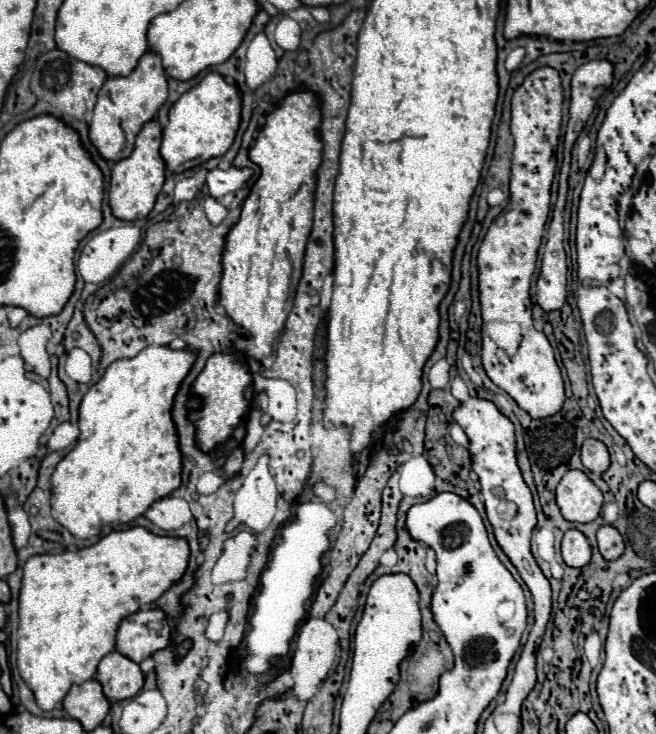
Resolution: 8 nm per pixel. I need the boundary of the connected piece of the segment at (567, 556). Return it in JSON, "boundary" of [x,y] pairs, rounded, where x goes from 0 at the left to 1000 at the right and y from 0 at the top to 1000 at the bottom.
{"boundary":[[[869,721],[860,726],[857,762],[866,772],[890,772],[899,764],[899,743],[884,723]]]}

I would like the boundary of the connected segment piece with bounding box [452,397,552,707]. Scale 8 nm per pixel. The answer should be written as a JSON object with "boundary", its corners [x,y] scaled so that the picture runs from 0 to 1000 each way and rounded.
{"boundary":[[[713,544],[692,560],[692,574],[707,584],[707,590],[716,598],[716,620],[720,620],[720,642],[732,650],[735,674],[738,674],[738,691],[744,710],[753,718],[753,729],[765,751],[774,756],[799,794],[805,797],[814,822],[814,849],[805,865],[805,873],[793,890],[793,898],[787,903],[784,925],[771,941],[771,958],[780,963],[793,963],[796,955],[805,950],[805,944],[817,933],[817,884],[826,873],[832,849],[840,842],[841,804],[835,789],[826,783],[823,772],[817,770],[811,753],[808,753],[808,729],[817,715],[817,696],[811,685],[811,672],[805,661],[796,653],[796,644],[787,634],[787,606],[784,606],[784,579],[780,574],[759,560],[759,554],[750,546],[738,544]]]}

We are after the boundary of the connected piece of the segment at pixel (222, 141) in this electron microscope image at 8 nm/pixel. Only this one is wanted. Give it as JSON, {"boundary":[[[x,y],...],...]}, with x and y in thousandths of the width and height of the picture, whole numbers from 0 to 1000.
{"boundary":[[[320,97],[299,119],[284,124],[259,149],[256,170],[250,173],[247,187],[247,217],[253,230],[262,236],[280,236],[284,230],[305,228],[311,219],[323,214],[341,211],[363,178],[369,151],[369,127],[360,116],[345,113],[345,108]]]}

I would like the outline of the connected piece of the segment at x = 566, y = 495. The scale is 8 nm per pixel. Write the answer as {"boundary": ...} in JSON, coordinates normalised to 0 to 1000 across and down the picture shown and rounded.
{"boundary":[[[872,639],[848,666],[848,685],[863,710],[902,713],[915,702],[918,672],[887,642]]]}

